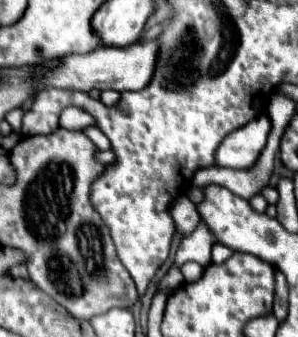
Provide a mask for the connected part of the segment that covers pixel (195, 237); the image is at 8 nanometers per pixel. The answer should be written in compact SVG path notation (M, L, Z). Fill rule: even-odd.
M200 221L198 227L190 235L184 237L184 241L176 253L176 265L182 267L188 261L196 261L200 265L206 265L214 243L218 243L218 241L212 237L208 225L204 221Z

